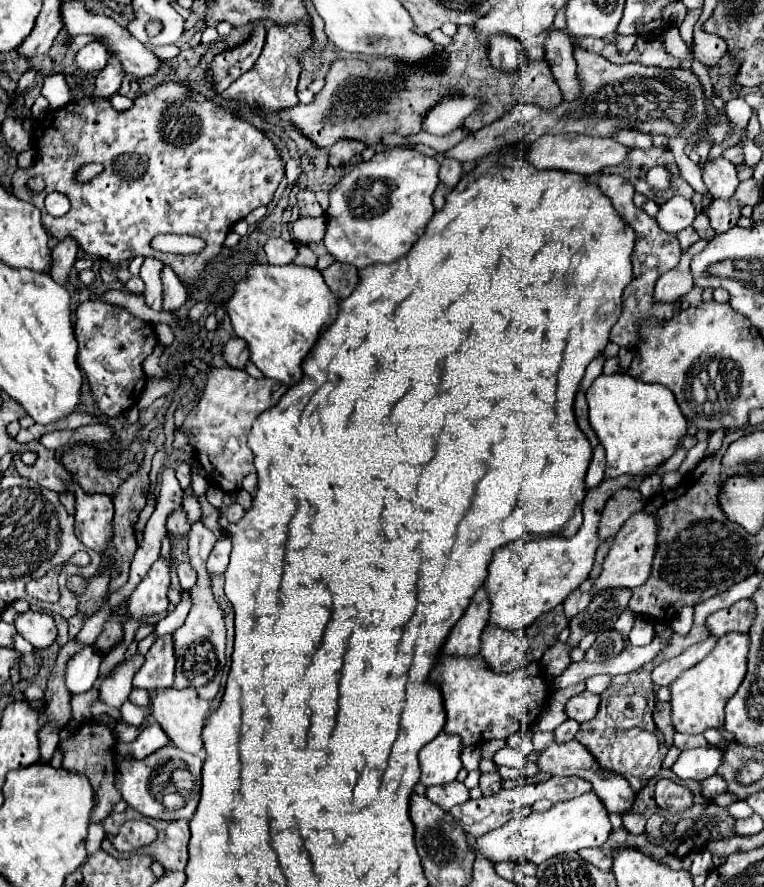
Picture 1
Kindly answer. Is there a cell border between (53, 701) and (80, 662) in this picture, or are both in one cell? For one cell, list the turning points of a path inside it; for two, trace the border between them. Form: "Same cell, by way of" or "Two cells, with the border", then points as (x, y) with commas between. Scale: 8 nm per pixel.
Two cells, with the border (71, 693), (66, 688), (65, 683), (66, 664), (78, 650), (83, 649), (83, 645)

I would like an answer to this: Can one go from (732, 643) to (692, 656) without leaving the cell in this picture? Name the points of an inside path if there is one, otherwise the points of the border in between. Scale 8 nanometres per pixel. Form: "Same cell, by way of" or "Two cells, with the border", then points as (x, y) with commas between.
Two cells, with the border (669, 687), (686, 670), (689, 670), (692, 666), (698, 664), (701, 659), (711, 654), (718, 643), (719, 637)

